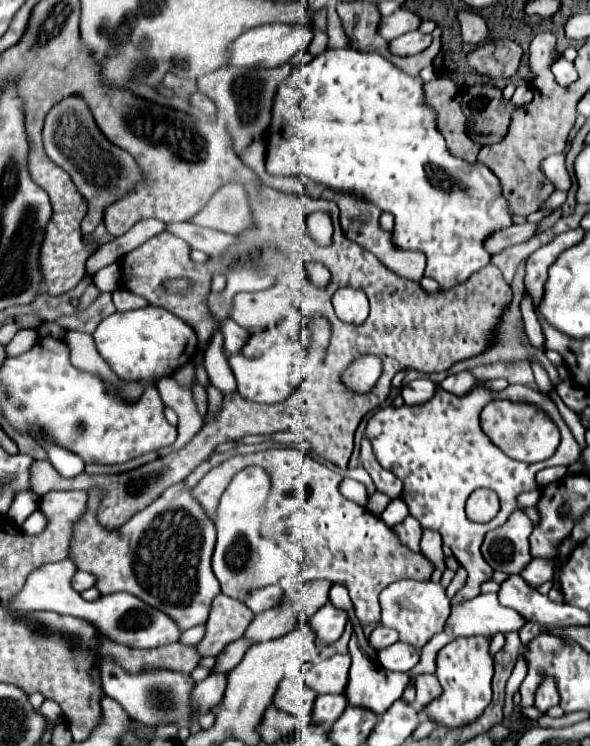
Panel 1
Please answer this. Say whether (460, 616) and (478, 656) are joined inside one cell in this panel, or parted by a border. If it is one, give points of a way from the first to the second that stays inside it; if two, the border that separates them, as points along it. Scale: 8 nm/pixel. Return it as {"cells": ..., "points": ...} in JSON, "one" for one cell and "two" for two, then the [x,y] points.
{"cells":"two","points":[[435,673],[435,659],[437,653],[441,650],[441,647],[447,646],[450,642],[456,641],[456,638],[478,637],[481,635],[490,637]]}

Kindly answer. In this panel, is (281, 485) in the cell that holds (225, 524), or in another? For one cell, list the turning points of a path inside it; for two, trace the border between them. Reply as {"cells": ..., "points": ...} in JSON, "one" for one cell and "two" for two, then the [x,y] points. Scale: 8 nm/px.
{"cells":"two","points":[[214,522],[222,494],[226,491],[232,478],[244,468],[260,467],[269,474],[271,490],[262,506]]}

